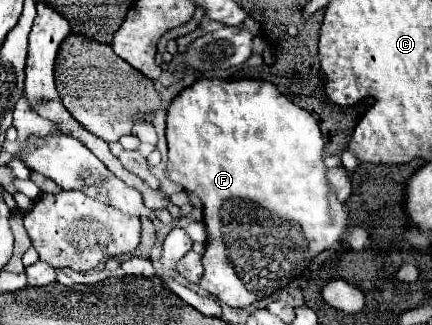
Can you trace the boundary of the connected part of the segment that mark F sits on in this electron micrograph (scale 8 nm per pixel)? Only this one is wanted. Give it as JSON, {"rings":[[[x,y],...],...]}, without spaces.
{"rings":[[[199,80],[193,86],[185,88],[169,106],[167,112],[167,144],[169,144],[169,162],[167,162],[167,178],[173,180],[175,184],[181,184],[185,190],[193,190],[199,194],[203,202],[203,220],[207,228],[207,248],[203,254],[203,266],[205,274],[203,280],[199,280],[199,286],[219,298],[223,304],[231,308],[247,308],[253,302],[271,296],[273,292],[289,286],[291,280],[295,280],[311,262],[317,254],[323,250],[329,250],[333,244],[341,242],[343,232],[349,226],[349,208],[337,200],[337,194],[331,190],[331,184],[327,180],[327,166],[325,166],[325,140],[319,130],[317,120],[297,104],[289,102],[271,82],[263,80]]]}

